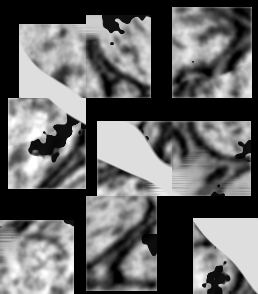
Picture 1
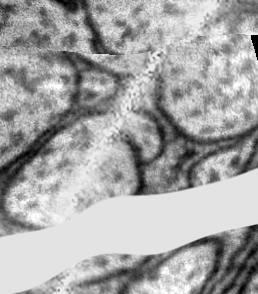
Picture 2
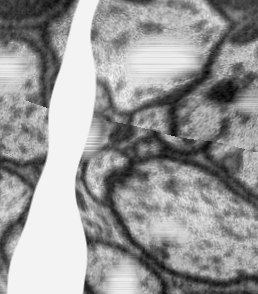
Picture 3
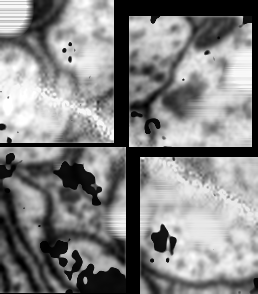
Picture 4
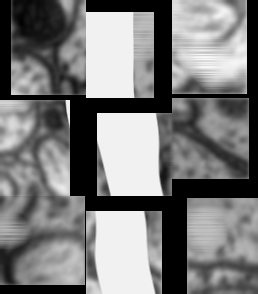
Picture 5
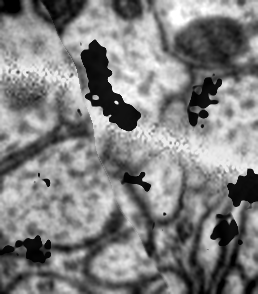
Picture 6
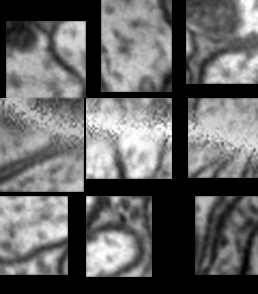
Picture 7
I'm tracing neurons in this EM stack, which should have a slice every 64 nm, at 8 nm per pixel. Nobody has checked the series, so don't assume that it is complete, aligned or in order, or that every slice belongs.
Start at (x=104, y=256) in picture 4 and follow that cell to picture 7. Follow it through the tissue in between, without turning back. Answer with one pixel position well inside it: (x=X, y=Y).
(x=99, y=256)

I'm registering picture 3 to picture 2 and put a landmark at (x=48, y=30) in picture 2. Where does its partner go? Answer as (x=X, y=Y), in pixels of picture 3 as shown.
(x=256, y=65)

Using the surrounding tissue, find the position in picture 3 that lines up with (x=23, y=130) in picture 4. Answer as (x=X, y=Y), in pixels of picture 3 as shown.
(x=27, y=130)

